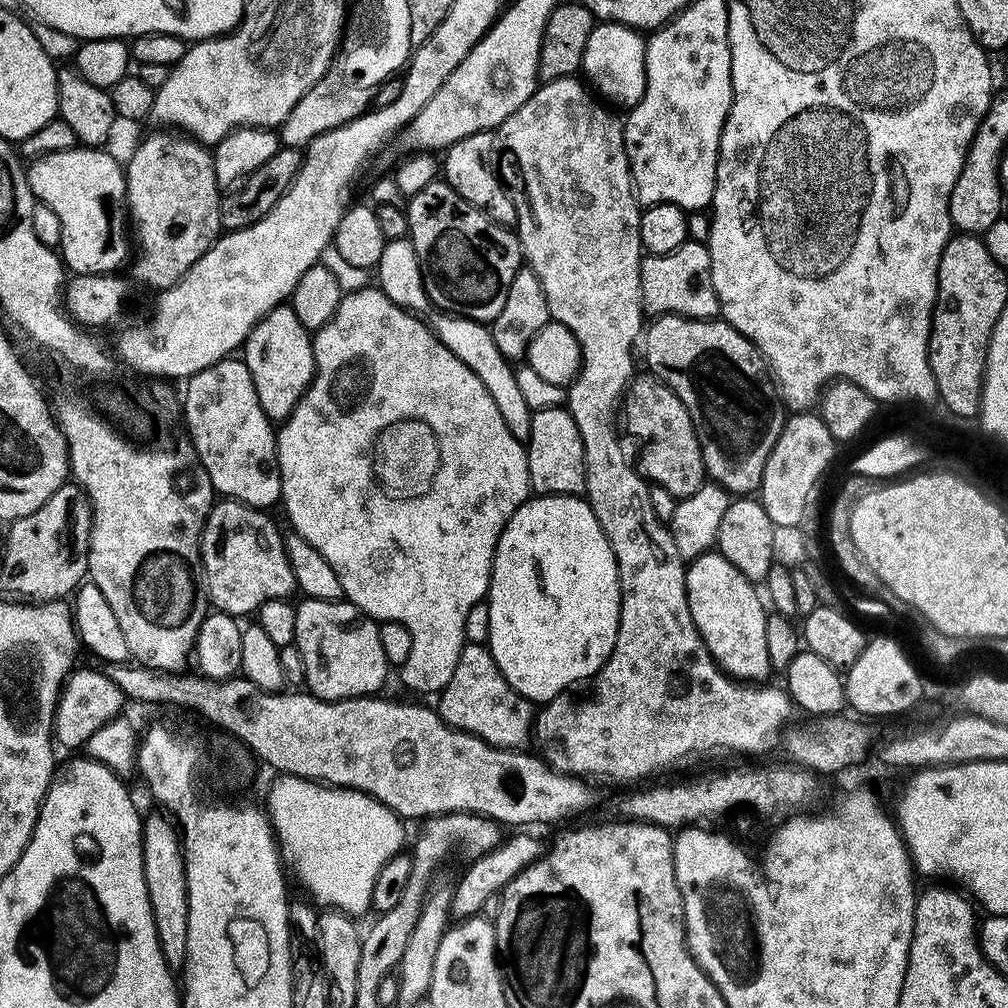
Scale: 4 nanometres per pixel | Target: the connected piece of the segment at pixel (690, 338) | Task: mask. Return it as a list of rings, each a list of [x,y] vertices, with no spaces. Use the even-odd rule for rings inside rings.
[[[660,314],[655,317],[656,320],[652,325],[647,325],[646,331],[642,336],[642,348],[644,344],[644,356],[648,359],[647,371],[657,378],[672,391],[681,402],[686,406],[686,410],[690,414],[690,418],[694,422],[694,430],[696,437],[700,443],[702,450],[702,462],[704,463],[704,471],[707,479],[713,484],[722,485],[729,494],[752,494],[759,489],[762,482],[762,474],[766,470],[766,458],[770,458],[770,450],[774,450],[774,442],[778,442],[778,438],[784,429],[786,419],[786,408],[782,403],[777,385],[774,383],[773,377],[770,375],[770,369],[764,363],[764,355],[762,355],[750,341],[748,341],[741,332],[734,330],[723,318],[715,320],[692,320],[689,316],[673,316],[671,314]]]

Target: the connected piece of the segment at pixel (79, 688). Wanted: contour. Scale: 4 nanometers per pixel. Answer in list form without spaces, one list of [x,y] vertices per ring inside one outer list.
[[[80,668],[69,672],[64,688],[60,692],[60,701],[56,703],[56,717],[52,723],[54,740],[61,749],[80,748],[87,745],[94,730],[102,730],[113,718],[125,711],[126,698],[122,690],[102,670]]]

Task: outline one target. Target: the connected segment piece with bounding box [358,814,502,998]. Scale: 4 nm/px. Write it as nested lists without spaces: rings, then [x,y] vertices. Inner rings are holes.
[[[471,814],[429,816],[423,821],[422,827],[424,829],[416,840],[416,849],[411,849],[410,852],[412,857],[410,882],[406,882],[406,890],[402,893],[398,906],[394,906],[394,910],[389,912],[379,913],[375,917],[377,920],[369,926],[368,932],[366,928],[360,941],[362,946],[362,955],[358,958],[358,997],[360,998],[366,996],[374,998],[378,994],[378,982],[382,982],[382,978],[393,970],[399,969],[400,959],[406,950],[406,941],[410,939],[410,933],[418,922],[418,914],[422,914],[424,898],[433,883],[432,875],[435,874],[436,867],[451,854],[452,848],[464,844],[464,852],[468,858],[475,858],[491,851],[502,840],[501,825],[494,820]]]

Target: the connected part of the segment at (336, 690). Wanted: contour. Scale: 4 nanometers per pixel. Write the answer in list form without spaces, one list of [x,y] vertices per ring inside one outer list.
[[[304,598],[301,601],[296,604],[294,643],[302,654],[304,684],[307,691],[320,700],[354,700],[358,696],[371,696],[379,693],[378,690],[387,682],[388,671],[390,671],[386,653],[382,651],[380,624],[344,598],[339,600]]]

